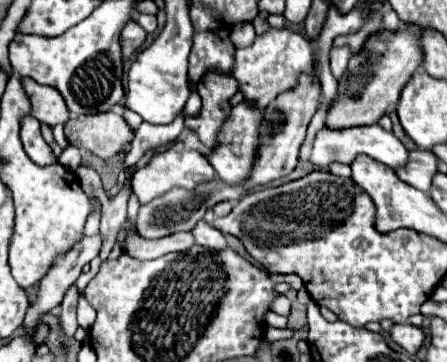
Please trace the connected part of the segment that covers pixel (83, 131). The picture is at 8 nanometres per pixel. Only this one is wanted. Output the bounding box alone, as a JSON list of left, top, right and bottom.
[65,111,133,159]

